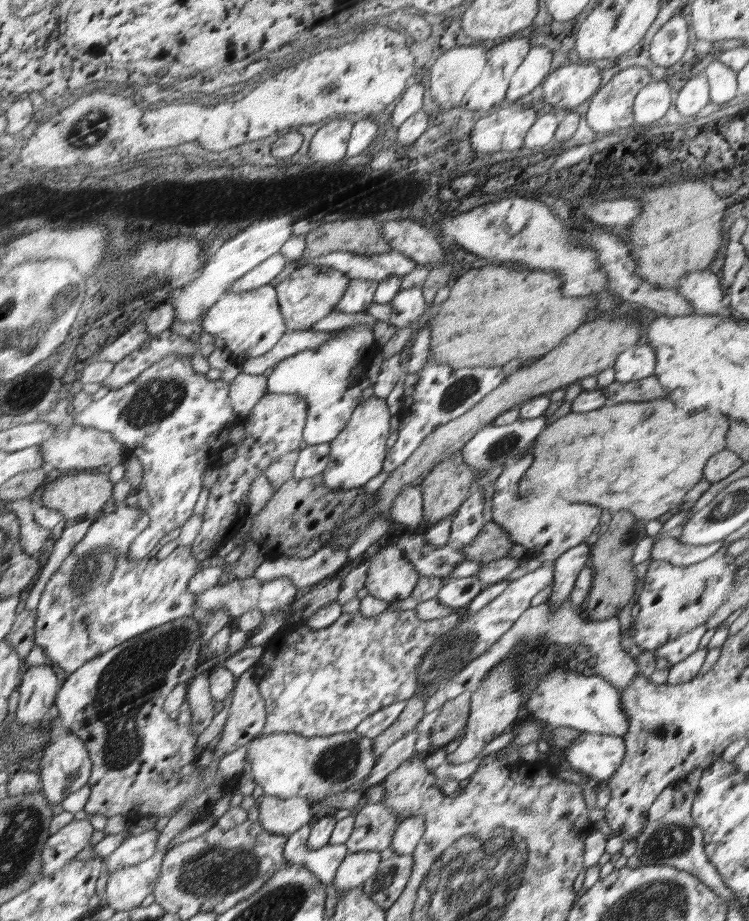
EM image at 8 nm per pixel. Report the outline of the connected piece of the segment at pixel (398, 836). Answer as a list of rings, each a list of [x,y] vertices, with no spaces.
[[[410,816],[398,824],[394,833],[391,848],[395,855],[412,855],[426,830],[424,816]]]

